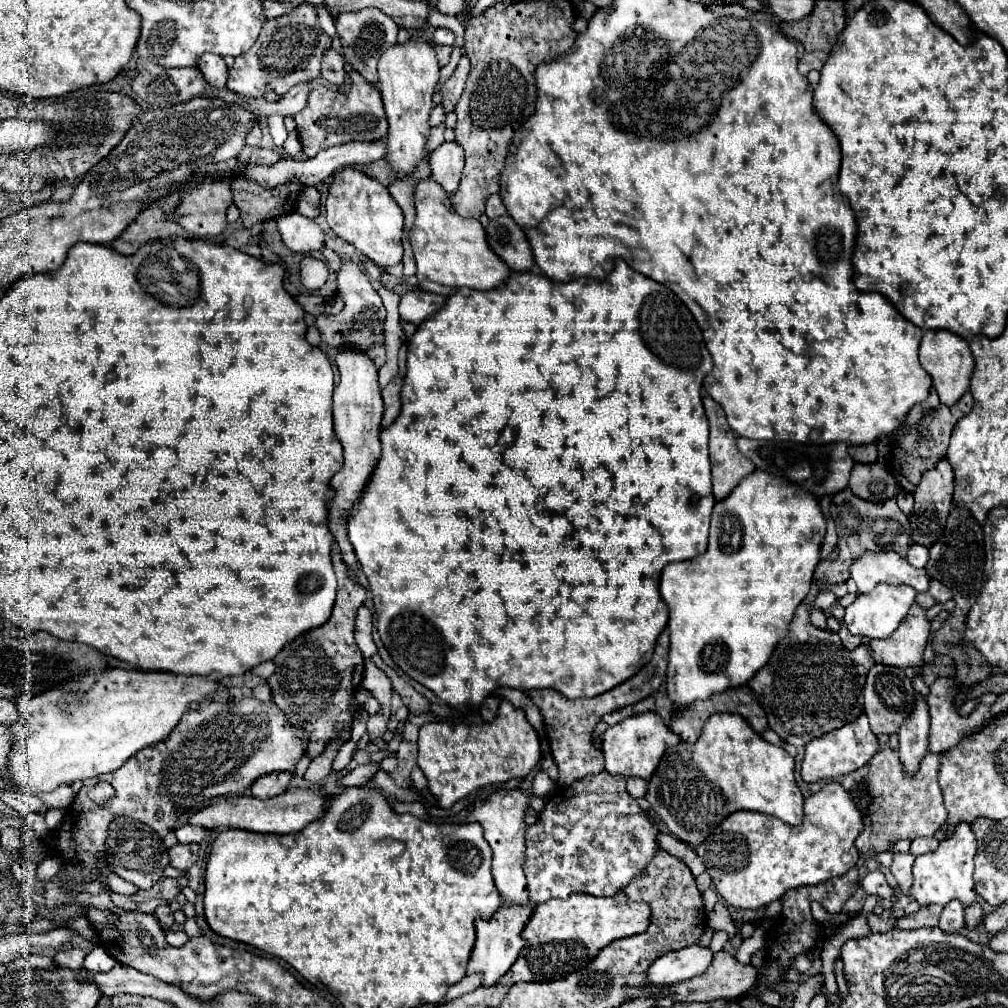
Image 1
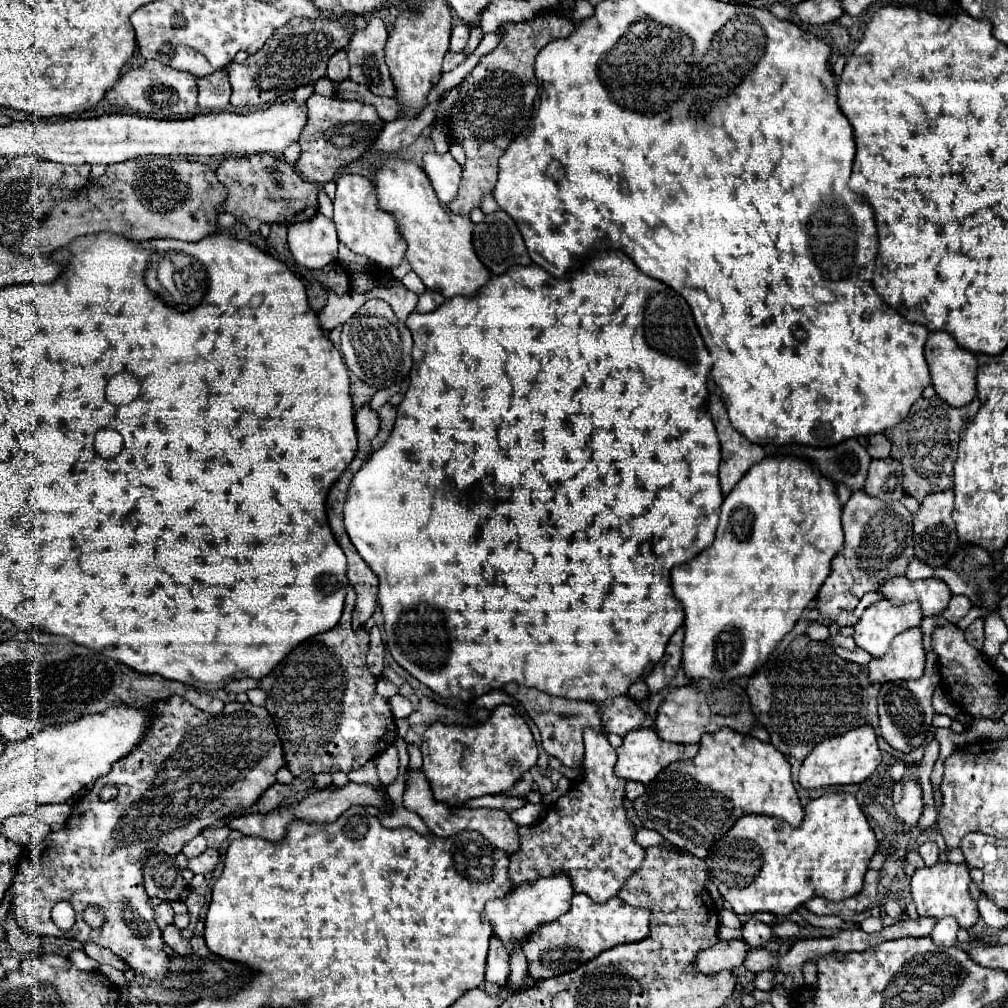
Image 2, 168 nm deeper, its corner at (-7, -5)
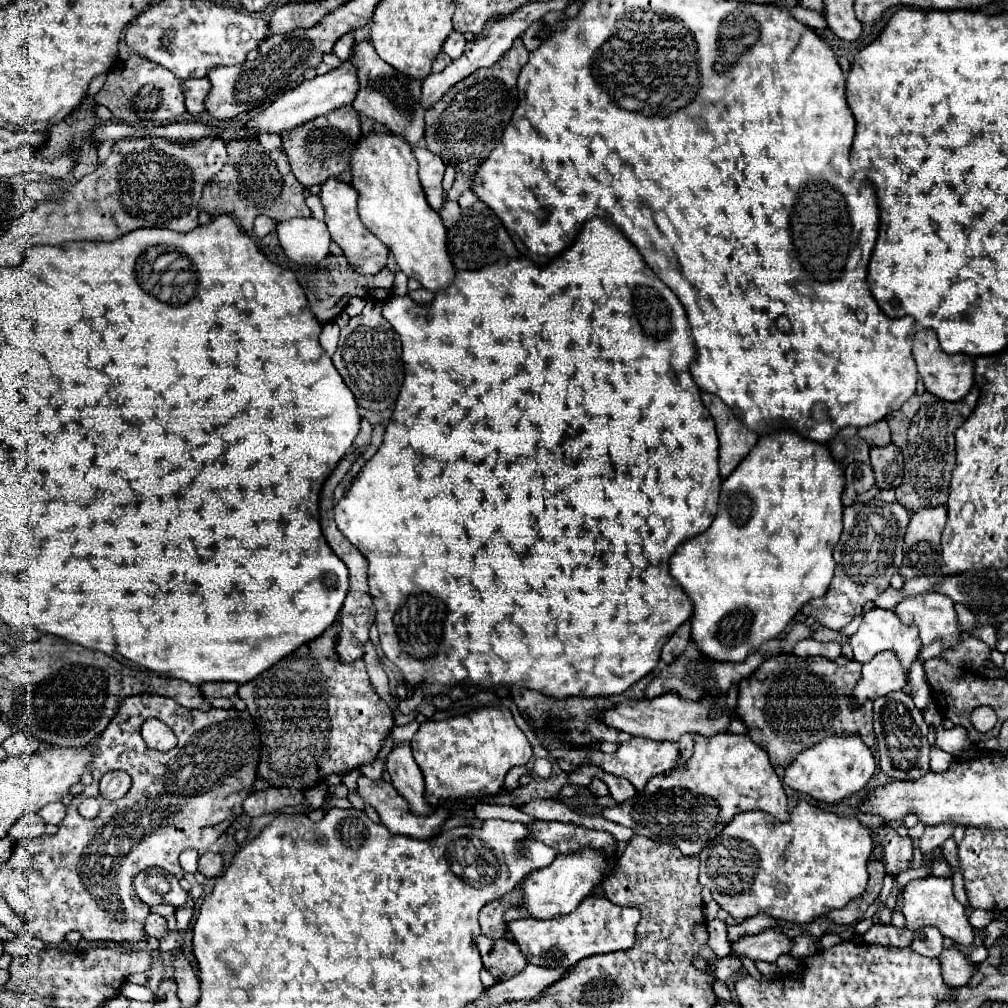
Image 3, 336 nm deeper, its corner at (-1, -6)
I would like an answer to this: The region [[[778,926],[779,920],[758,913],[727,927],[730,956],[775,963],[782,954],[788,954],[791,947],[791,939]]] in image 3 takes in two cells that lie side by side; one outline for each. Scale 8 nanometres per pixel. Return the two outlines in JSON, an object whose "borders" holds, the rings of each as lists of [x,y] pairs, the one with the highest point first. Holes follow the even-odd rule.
{"borders":[[[[758,913],[753,915],[749,919],[745,919],[737,925],[727,927],[727,935],[729,940],[740,939],[743,935],[757,935],[761,931],[766,929],[777,928],[779,926],[779,920],[765,915],[764,913]]],[[[779,928],[766,929],[757,935],[743,935],[729,942],[730,956],[770,963],[775,963],[782,954],[788,954],[791,947],[791,939]]]]}

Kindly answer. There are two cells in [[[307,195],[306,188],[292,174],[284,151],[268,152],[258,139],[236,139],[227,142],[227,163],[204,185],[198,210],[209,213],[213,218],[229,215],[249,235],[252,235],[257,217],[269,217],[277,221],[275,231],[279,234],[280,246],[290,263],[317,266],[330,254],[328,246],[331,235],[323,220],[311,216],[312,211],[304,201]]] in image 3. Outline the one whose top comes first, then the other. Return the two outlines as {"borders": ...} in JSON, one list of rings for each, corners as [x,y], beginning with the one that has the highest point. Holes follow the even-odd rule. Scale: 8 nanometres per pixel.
{"borders":[[[[236,139],[227,142],[227,163],[204,185],[198,210],[209,213],[213,218],[218,215],[229,215],[229,218],[233,218],[245,234],[252,235],[253,223],[259,216],[269,217],[277,223],[292,218],[311,217],[312,211],[304,201],[307,195],[306,188],[292,174],[290,162],[284,151],[268,152],[258,139],[250,141]]],[[[292,218],[277,223],[275,231],[279,234],[280,246],[292,265],[317,266],[330,254],[331,235],[323,220]]]]}

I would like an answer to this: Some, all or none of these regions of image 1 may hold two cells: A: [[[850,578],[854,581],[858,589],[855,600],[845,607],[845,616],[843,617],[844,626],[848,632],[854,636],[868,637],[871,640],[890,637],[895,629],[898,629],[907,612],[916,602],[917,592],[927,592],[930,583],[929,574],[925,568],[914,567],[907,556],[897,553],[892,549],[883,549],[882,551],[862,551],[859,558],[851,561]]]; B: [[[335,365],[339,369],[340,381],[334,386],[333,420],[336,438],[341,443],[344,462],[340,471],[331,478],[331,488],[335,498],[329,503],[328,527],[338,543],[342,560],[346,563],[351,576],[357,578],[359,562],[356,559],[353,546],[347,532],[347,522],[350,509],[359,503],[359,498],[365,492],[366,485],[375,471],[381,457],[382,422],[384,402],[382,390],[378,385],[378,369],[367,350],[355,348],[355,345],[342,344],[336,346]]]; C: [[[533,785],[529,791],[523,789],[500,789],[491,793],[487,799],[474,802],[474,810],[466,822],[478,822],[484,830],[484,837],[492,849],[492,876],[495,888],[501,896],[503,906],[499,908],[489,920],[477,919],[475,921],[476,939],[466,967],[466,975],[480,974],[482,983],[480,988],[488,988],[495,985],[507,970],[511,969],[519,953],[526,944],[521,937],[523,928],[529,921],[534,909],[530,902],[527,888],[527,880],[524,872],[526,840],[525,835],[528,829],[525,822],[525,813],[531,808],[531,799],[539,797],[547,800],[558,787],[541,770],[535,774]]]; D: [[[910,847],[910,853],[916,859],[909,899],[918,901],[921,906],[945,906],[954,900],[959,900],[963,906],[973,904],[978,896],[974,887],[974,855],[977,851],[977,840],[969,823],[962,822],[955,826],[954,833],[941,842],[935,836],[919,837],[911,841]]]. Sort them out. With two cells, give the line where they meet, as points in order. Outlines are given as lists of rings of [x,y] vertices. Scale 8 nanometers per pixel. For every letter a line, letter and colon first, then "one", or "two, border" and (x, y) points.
A: two, border (917, 591), (912, 586), (906, 584), (895, 585), (878, 582), (869, 591), (858, 594)
B: one
C: two, border (529, 901), (527, 904), (522, 905), (503, 905)
D: two, border (940, 842), (933, 850), (923, 852), (915, 857)

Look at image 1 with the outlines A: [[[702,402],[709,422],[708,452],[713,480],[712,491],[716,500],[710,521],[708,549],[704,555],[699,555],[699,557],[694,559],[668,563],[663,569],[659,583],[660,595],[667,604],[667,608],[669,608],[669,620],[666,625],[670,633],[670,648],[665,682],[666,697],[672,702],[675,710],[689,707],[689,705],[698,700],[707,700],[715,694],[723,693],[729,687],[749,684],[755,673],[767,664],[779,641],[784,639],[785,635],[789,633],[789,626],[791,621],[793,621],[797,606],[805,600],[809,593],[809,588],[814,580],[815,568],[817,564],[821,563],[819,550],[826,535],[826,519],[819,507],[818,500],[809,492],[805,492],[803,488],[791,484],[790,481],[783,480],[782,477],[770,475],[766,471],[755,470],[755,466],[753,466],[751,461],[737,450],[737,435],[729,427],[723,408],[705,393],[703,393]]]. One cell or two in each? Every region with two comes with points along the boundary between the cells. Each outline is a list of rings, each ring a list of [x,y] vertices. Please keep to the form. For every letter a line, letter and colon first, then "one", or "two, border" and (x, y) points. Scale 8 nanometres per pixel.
A: two, border (756, 470), (750, 472), (733, 490), (716, 502)

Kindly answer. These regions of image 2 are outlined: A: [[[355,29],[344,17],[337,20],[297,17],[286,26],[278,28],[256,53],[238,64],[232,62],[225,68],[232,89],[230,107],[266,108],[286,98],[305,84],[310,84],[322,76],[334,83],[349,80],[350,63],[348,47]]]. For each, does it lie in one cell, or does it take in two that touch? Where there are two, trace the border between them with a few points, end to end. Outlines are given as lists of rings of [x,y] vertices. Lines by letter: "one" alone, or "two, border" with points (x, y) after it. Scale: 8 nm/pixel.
A: two, border (345, 49), (342, 48), (336, 51), (329, 58), (326, 74)

